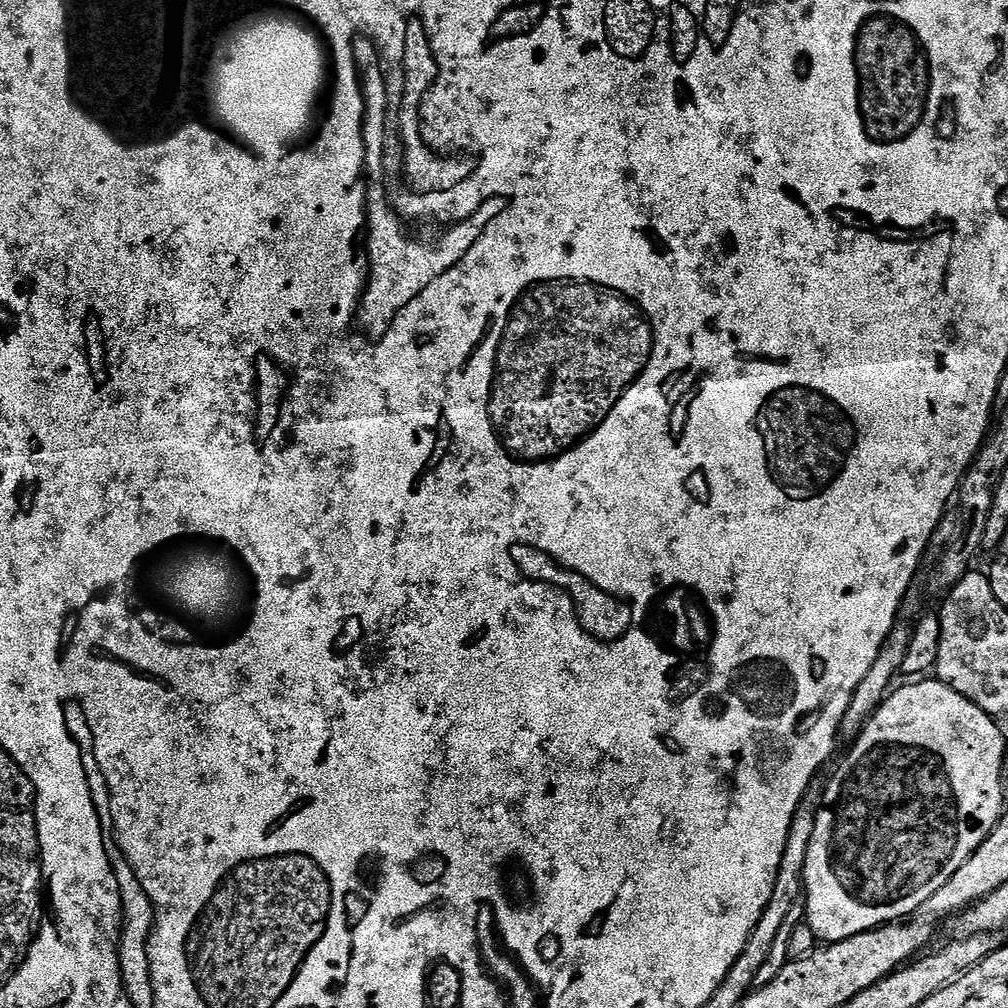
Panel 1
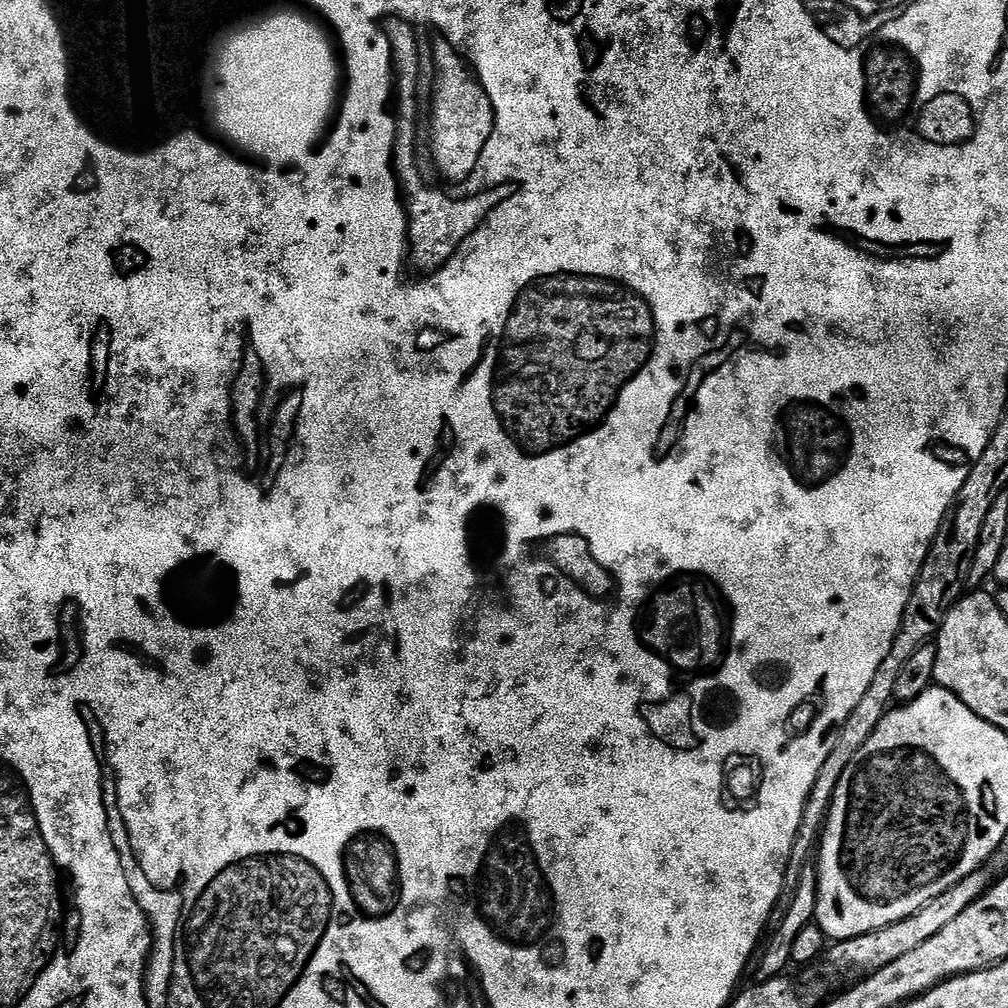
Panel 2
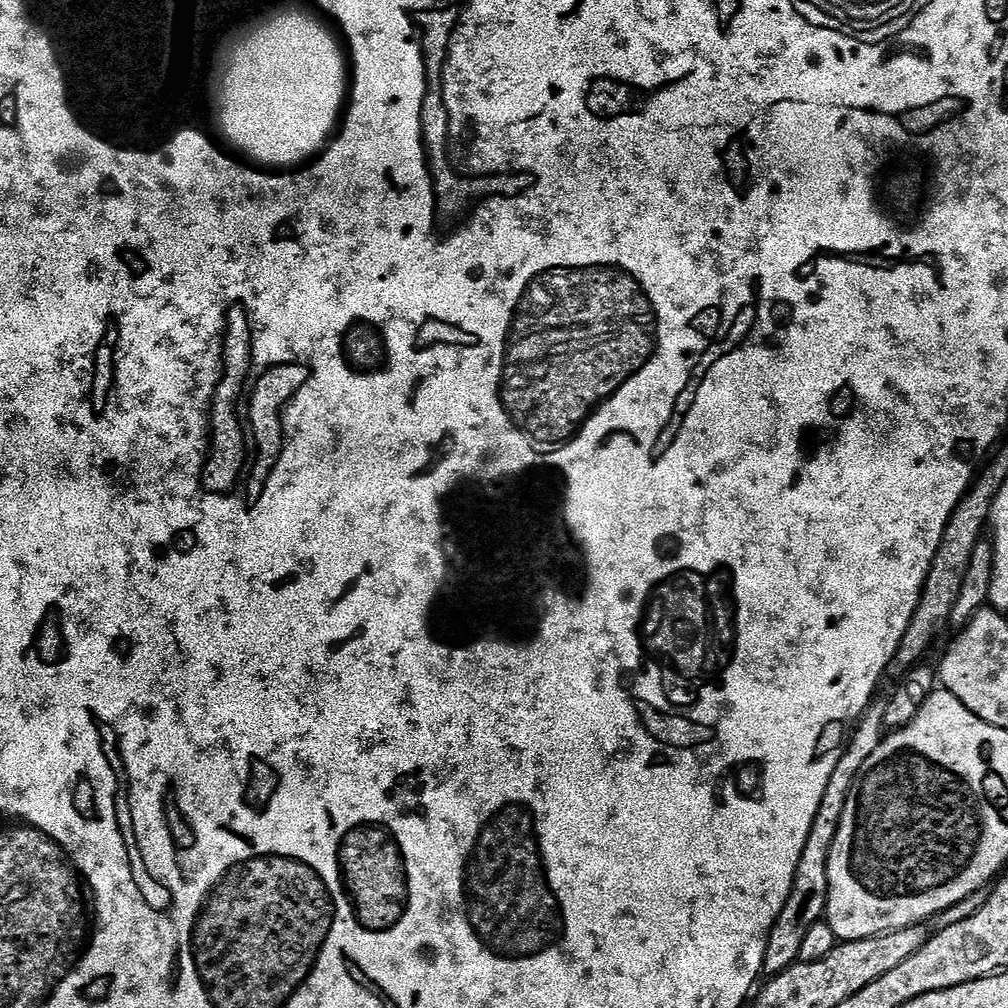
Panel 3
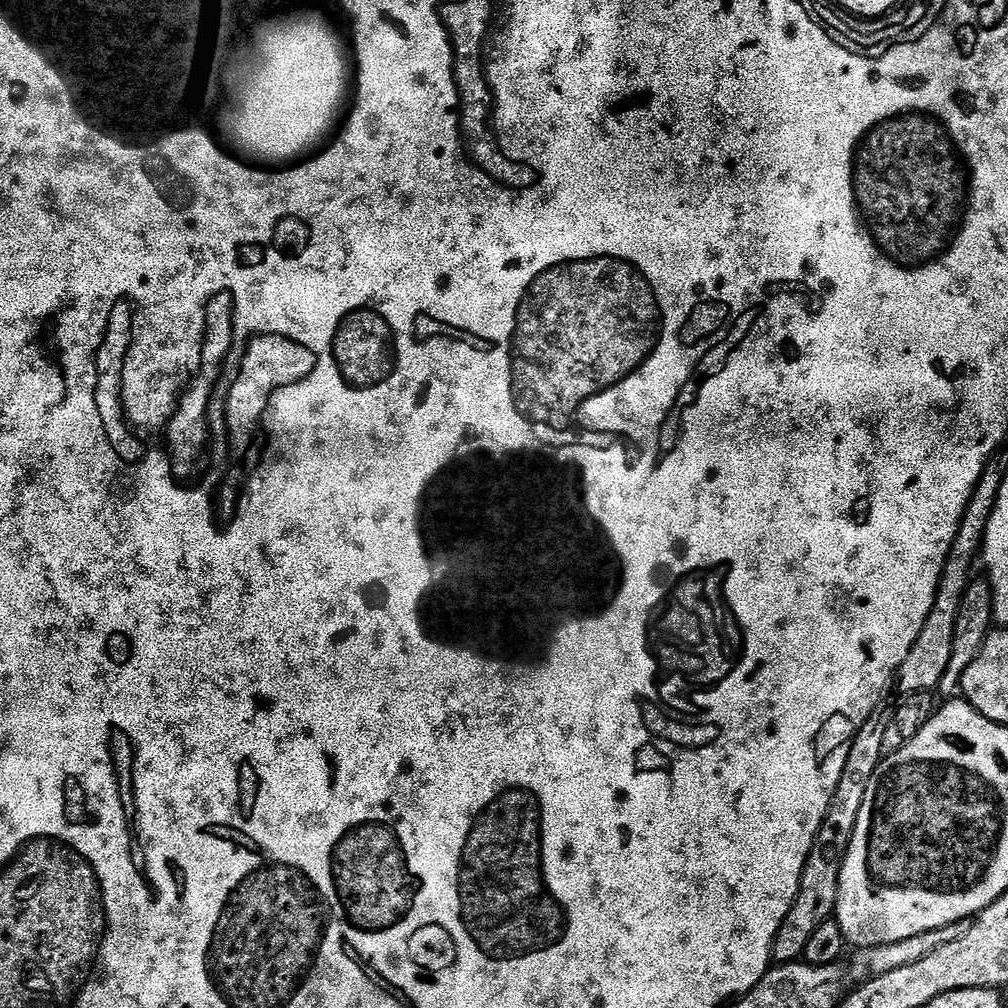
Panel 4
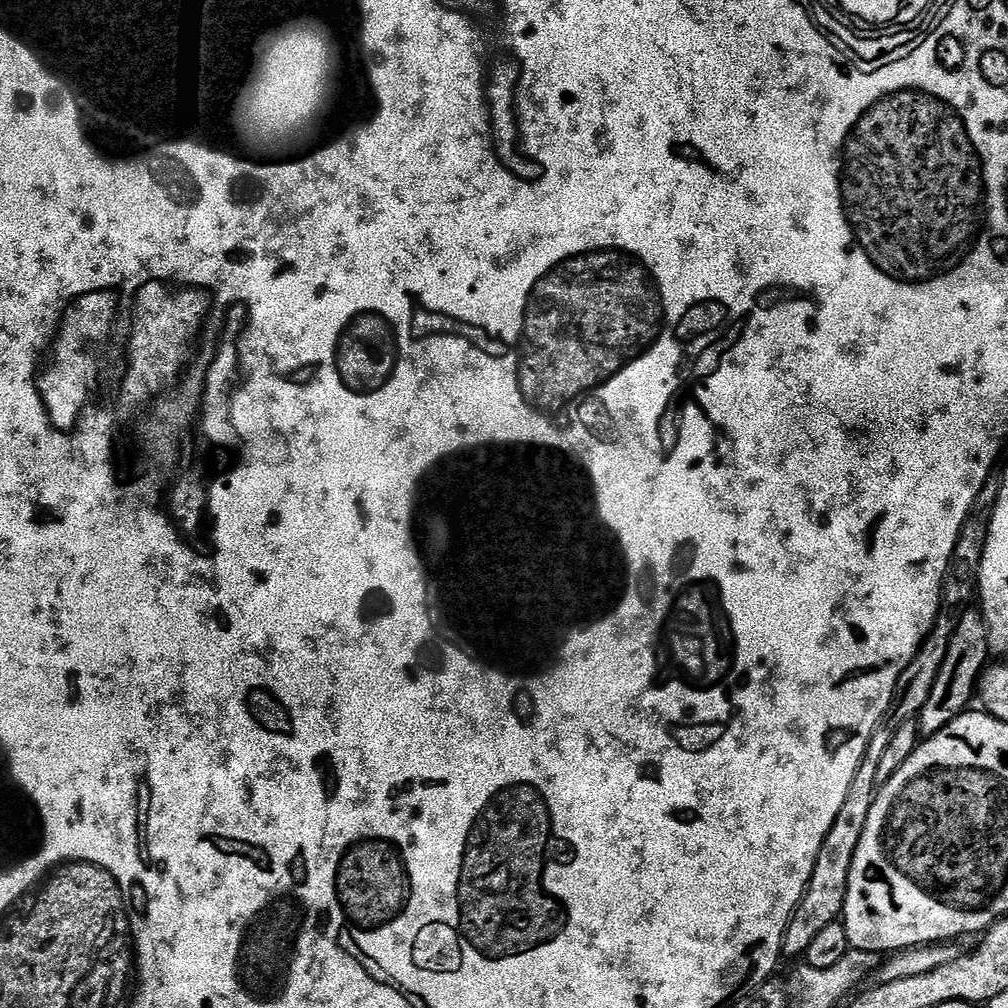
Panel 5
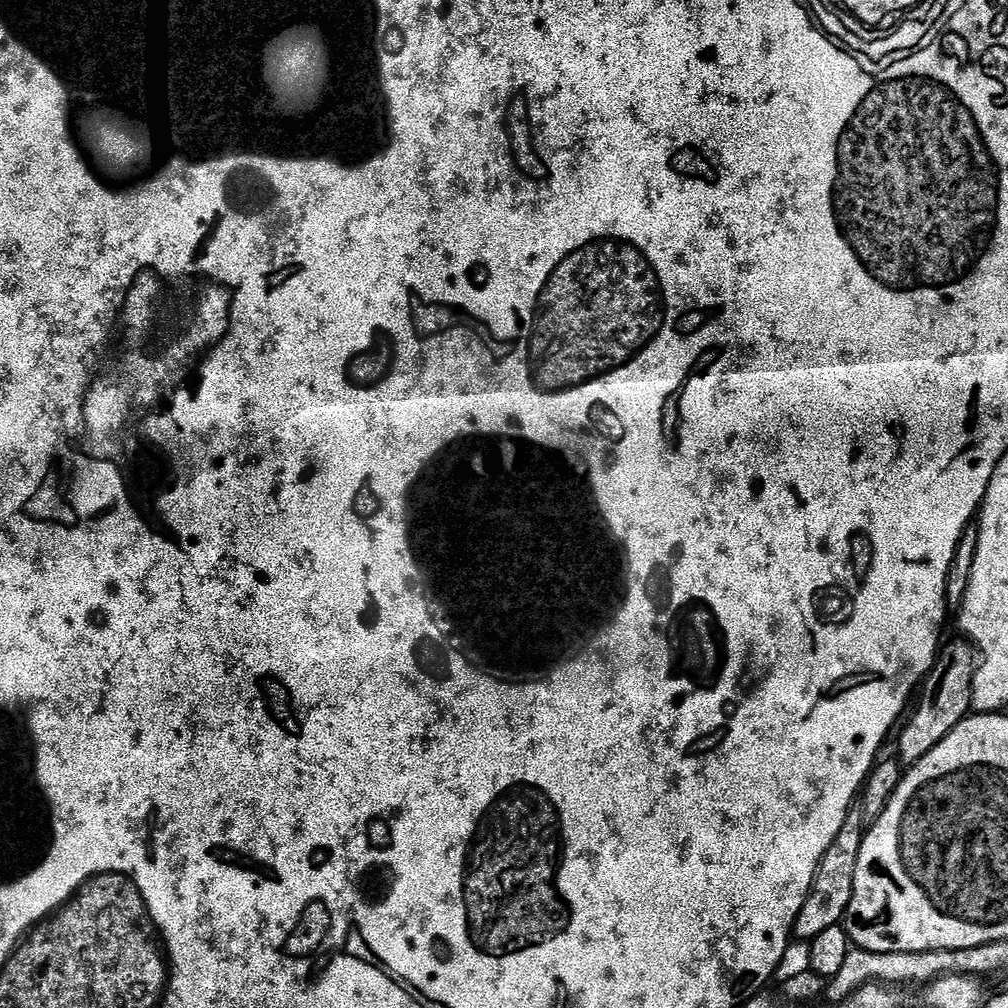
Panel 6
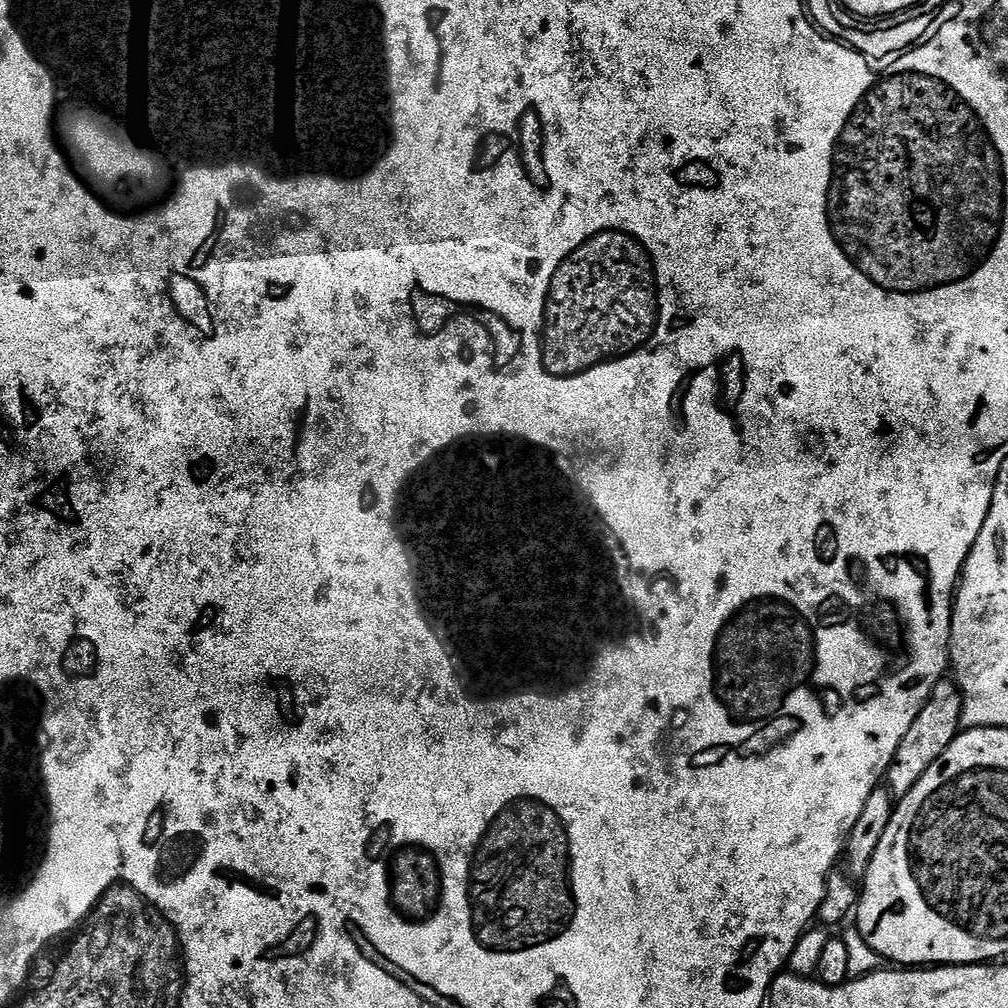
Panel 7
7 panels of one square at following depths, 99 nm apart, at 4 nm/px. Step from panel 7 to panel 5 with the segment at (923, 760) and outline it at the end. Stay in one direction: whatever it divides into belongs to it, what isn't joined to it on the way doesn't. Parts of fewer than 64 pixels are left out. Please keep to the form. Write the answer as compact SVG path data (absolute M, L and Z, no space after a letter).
M970 610L956 620L954 638L950 638L950 650L946 650L946 662L942 662L942 670L938 670L938 678L934 681L934 690L930 690L930 699L920 711L918 723L925 737L934 735L954 722L954 718L969 711L971 704L968 703L977 695L981 676L989 667L988 656L990 657L990 645L984 613Z

